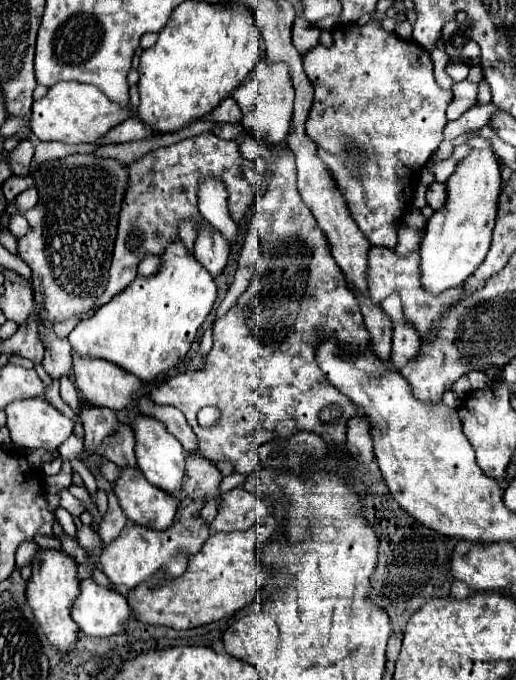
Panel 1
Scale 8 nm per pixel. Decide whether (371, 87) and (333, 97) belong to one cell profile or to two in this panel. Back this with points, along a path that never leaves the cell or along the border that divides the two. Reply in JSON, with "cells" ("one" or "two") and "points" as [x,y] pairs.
{"cells":"one","points":[[352,93]]}

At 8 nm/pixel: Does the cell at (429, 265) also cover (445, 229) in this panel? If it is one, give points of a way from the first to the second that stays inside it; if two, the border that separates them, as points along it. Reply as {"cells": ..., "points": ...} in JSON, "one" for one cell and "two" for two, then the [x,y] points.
{"cells":"one","points":[[442,240]]}

